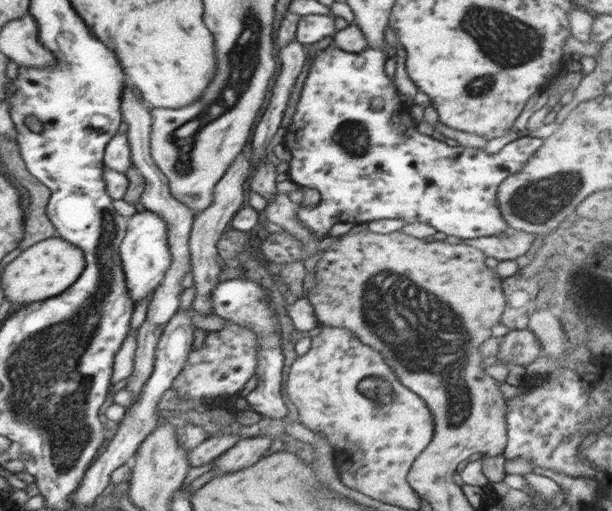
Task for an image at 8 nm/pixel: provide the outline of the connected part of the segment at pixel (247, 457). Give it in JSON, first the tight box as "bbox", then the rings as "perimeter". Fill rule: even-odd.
{"bbox":[210,434,274,475],"perimeter":[[[260,434],[238,440],[233,447],[230,447],[231,449],[214,460],[210,471],[215,471],[215,475],[225,475],[225,473],[249,467],[263,457],[263,453],[273,445],[274,439]]]}

